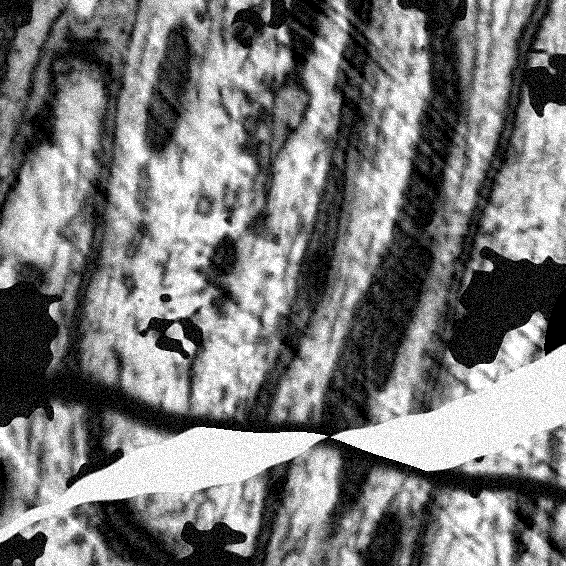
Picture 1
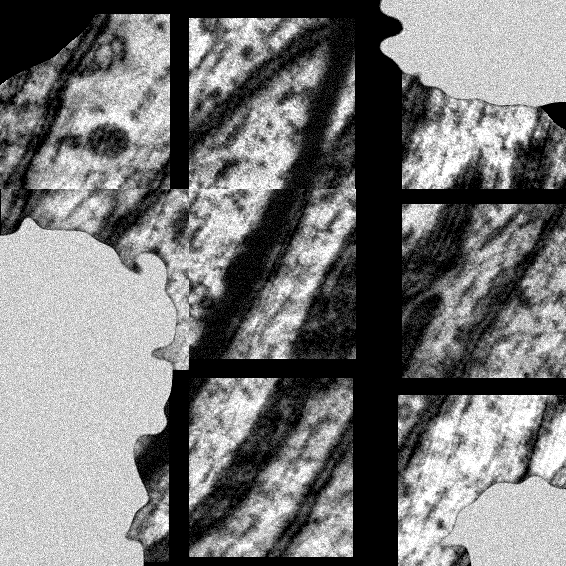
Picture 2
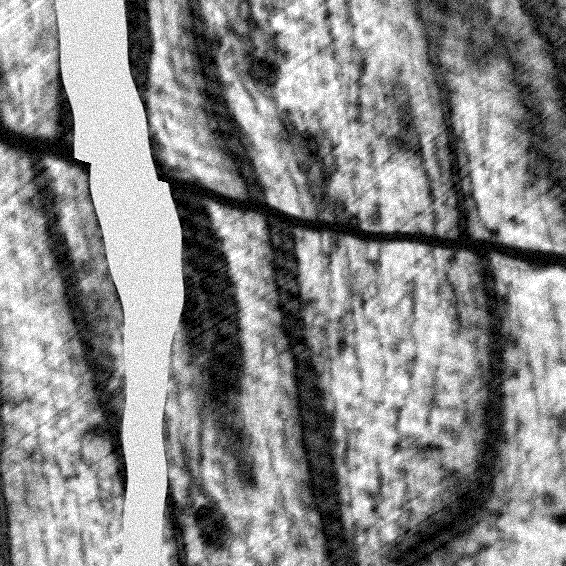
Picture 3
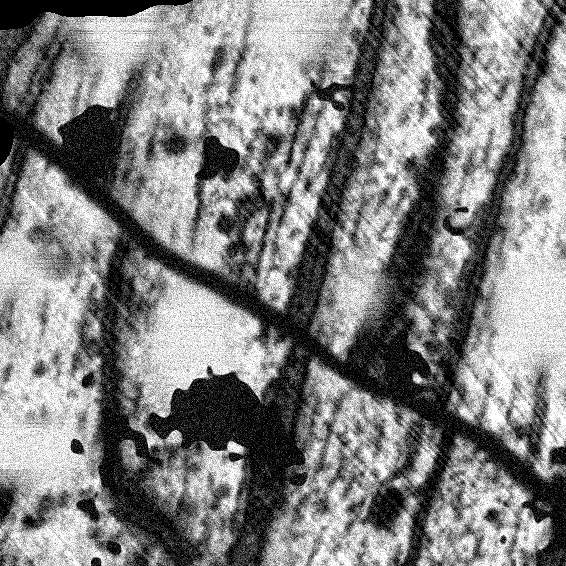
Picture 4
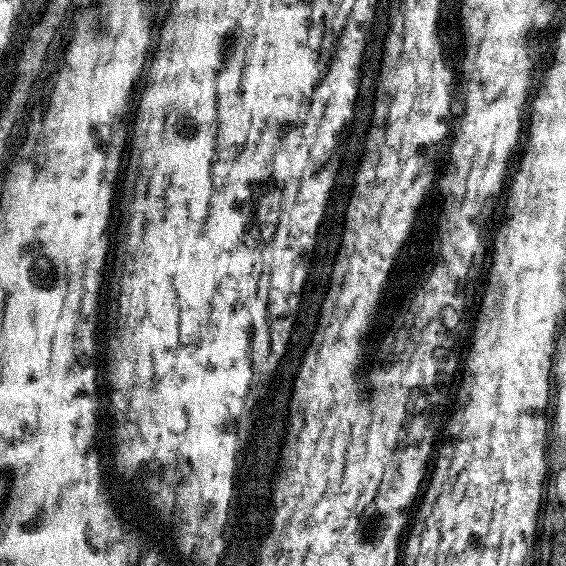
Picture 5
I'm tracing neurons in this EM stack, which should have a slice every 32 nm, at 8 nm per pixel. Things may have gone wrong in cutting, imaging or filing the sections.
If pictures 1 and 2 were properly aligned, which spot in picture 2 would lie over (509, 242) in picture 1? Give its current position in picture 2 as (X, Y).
(429, 493)

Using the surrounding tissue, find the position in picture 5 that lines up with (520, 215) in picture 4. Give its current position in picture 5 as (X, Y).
(527, 206)

